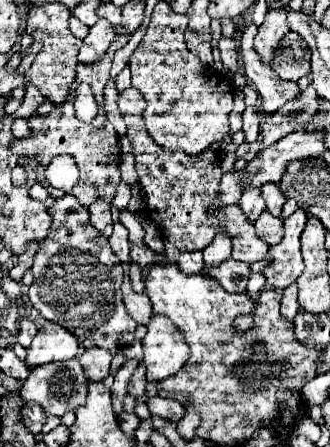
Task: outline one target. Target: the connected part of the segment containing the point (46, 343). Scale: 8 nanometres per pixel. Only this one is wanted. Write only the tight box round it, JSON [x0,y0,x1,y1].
[26,321,78,367]

